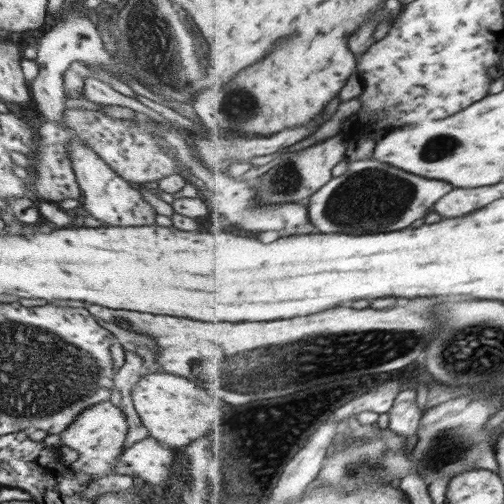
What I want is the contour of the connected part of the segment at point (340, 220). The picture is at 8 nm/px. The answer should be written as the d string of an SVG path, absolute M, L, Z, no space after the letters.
M375 158L350 161L349 169L341 176L334 177L324 188L321 188L309 204L311 222L318 226L322 233L343 232L346 234L365 235L396 232L414 226L420 219L432 213L435 204L450 194L455 186L451 182L429 179L412 174L407 170L396 168L387 162Z

